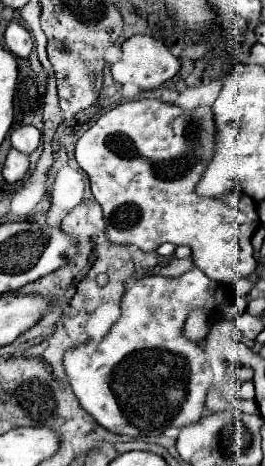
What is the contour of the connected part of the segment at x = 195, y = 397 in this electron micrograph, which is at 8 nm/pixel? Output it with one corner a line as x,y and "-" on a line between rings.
191,268
177,278
145,276
137,280
135,286
125,290
121,298
121,316
115,320
105,338
99,344
85,342
65,352
65,374
75,396
81,402
81,408
89,412
103,428
133,438
157,436
163,434
169,426
181,428
187,422
197,422
201,418
213,374
211,366
207,364
205,350
197,342
185,338
183,326
191,310
201,308
217,314
219,306
225,302
227,296
223,294
221,286
209,280
199,268

